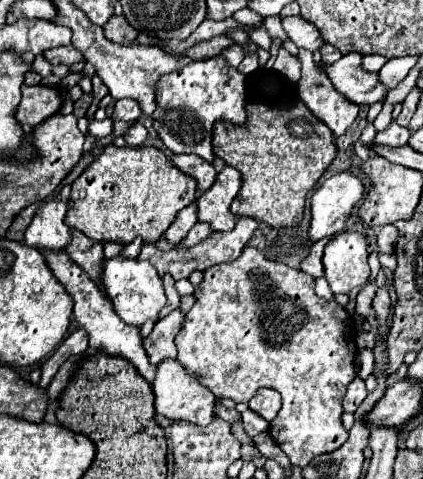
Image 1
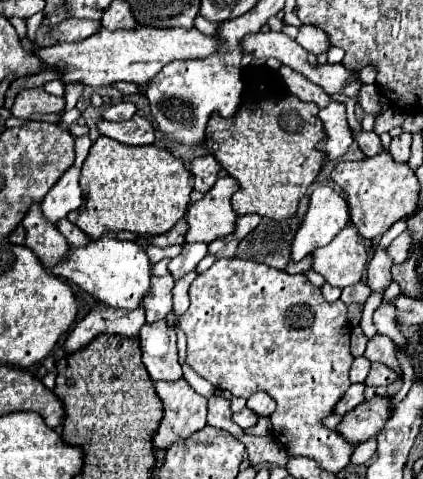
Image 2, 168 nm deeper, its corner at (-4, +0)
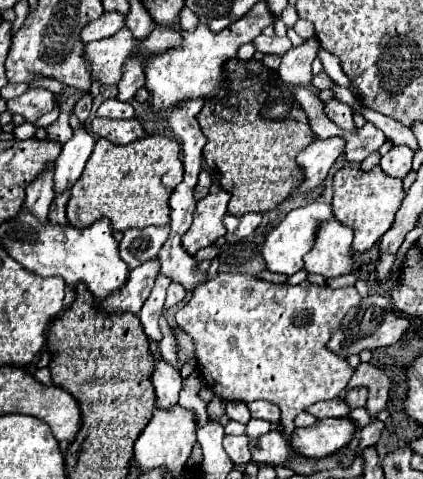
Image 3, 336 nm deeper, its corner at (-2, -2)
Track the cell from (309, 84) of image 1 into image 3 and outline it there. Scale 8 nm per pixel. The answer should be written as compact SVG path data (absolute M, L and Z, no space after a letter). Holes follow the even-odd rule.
M332 136L326 140L316 140L298 154L298 166L304 168L304 182L298 192L306 192L324 182L330 166L338 156L344 154L344 138Z

